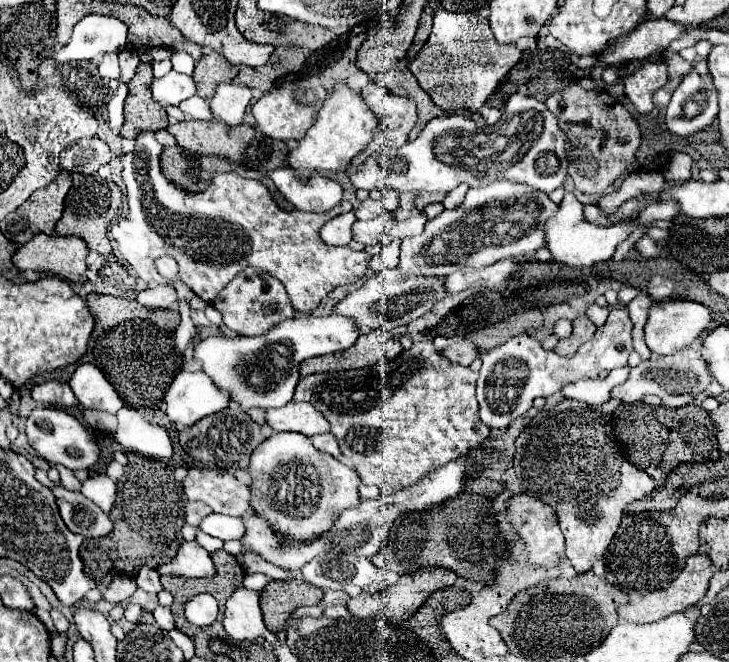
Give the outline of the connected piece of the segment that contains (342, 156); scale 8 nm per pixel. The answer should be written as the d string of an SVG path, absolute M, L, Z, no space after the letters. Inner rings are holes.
M335 81L333 93L325 99L317 121L313 127L305 133L305 137L299 141L297 149L289 151L287 165L293 167L301 179L307 179L313 171L345 171L351 163L351 159L365 149L365 145L371 141L373 131L377 127L377 121L371 113L371 109L365 105L359 91L351 89L345 81Z

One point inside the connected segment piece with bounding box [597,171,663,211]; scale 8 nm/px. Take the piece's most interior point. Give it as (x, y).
(647, 183)

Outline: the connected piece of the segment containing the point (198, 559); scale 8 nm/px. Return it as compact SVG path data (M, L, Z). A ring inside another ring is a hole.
M195 541L183 543L175 558L157 570L159 573L171 573L177 577L207 579L215 577L215 565L211 555L203 547L199 547Z

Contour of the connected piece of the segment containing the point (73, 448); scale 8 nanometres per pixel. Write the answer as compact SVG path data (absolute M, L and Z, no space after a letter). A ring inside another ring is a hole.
M37 407L27 419L27 437L33 449L49 463L61 463L67 469L91 469L99 461L99 445L91 431L87 431L73 415L57 407Z

